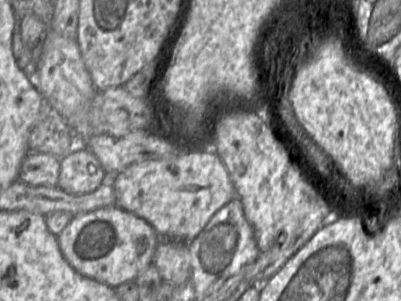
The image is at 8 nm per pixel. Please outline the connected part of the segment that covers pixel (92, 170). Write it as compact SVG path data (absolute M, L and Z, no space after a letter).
M76 147L60 159L57 187L69 194L91 193L103 182L106 172L98 158L86 147Z

